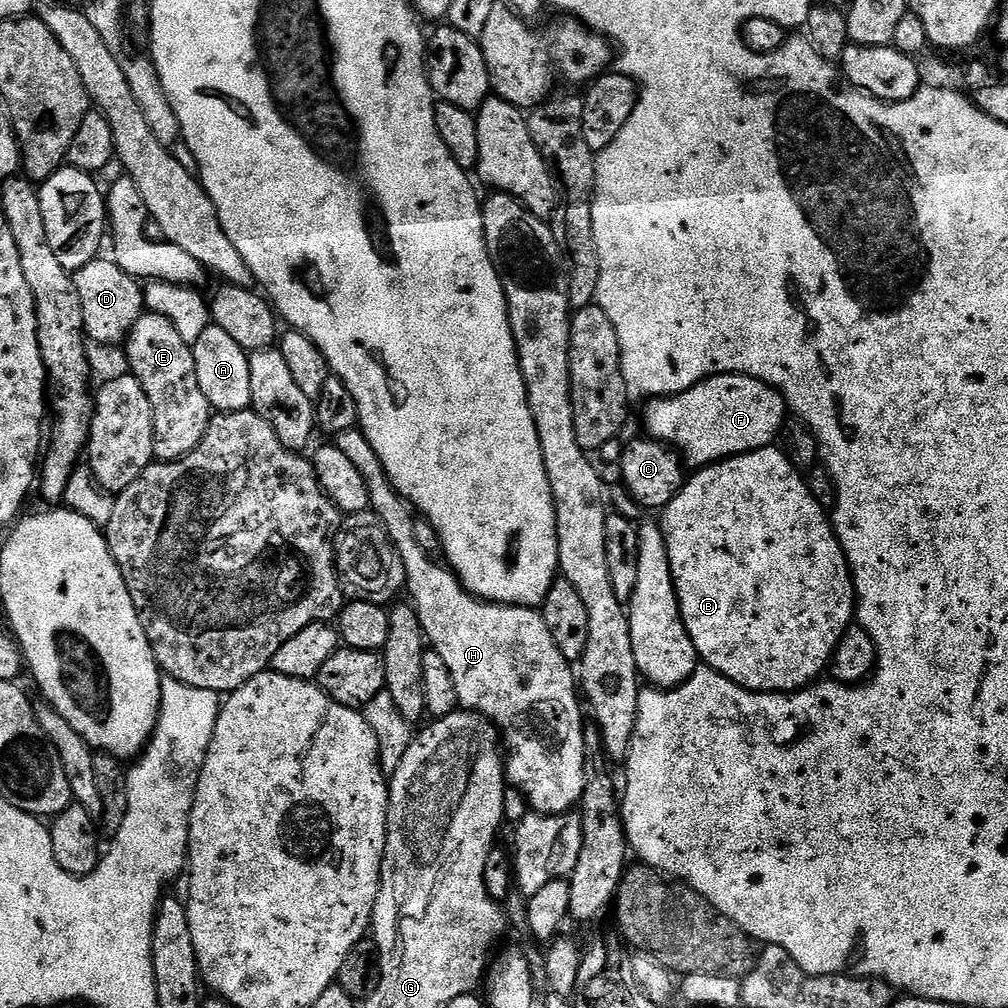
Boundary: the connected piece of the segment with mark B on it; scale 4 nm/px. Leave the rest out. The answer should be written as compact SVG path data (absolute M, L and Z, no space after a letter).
M776 446L743 452L740 456L731 456L728 460L709 464L693 472L696 473L693 476L691 473L685 479L680 493L663 509L661 516L664 517L659 517L658 523L666 538L682 622L694 642L697 657L707 667L721 672L738 686L752 692L796 692L799 688L807 688L821 679L827 669L828 659L834 654L842 634L853 623L856 615L856 588L852 584L852 571L848 569L848 560L844 556L840 539L836 537L829 513L810 494L808 481L801 469L795 468L788 459L788 453Z

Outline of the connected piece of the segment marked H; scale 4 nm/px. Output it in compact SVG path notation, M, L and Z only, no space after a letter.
M359 427L340 432L334 443L362 474L368 490L368 507L386 526L390 538L400 555L406 570L406 596L422 622L424 639L431 651L446 662L450 675L454 678L461 709L477 712L495 724L501 734L506 749L506 780L528 799L531 811L547 816L557 816L571 812L577 807L586 790L586 770L584 769L584 726L586 717L580 713L582 700L578 695L578 676L573 665L562 658L550 630L546 630L543 615L536 608L520 608L516 604L494 604L491 600L481 600L467 592L451 568L431 560L418 543L414 530L417 513L411 504L397 492L390 482L374 446Z

